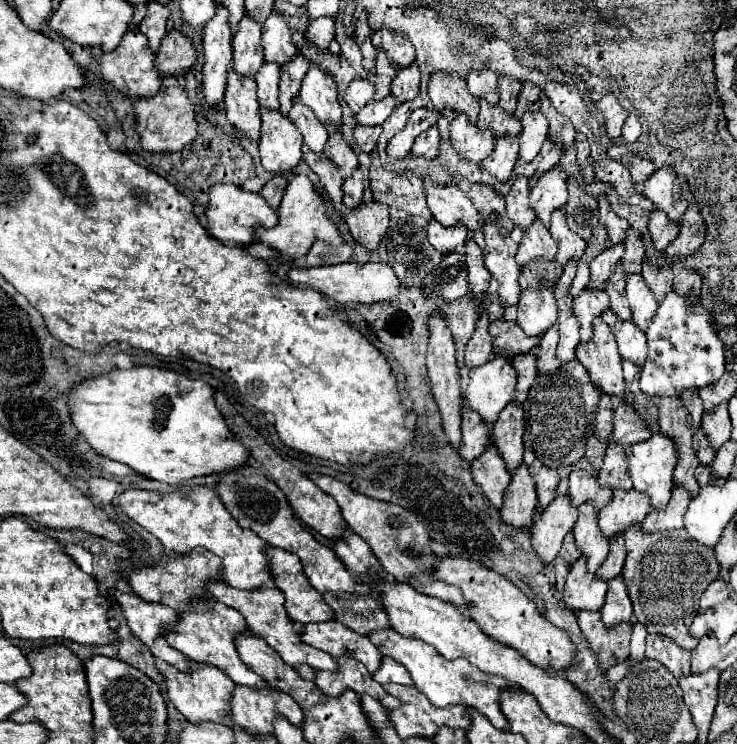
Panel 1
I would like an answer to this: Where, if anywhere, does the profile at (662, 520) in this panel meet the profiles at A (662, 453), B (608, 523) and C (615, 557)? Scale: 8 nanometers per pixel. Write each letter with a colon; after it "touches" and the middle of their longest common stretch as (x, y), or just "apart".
A: touches (667, 502)
B: touches (645, 515)
C: apart

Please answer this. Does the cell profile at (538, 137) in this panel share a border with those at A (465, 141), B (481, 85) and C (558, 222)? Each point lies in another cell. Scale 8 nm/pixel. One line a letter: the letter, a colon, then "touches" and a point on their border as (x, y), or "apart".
A: apart
B: apart
C: apart

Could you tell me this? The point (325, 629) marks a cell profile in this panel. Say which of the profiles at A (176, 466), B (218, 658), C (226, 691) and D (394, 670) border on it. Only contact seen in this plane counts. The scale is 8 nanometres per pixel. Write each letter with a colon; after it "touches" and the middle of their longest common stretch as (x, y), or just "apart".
A: apart
B: apart
C: apart
D: touches (379, 666)

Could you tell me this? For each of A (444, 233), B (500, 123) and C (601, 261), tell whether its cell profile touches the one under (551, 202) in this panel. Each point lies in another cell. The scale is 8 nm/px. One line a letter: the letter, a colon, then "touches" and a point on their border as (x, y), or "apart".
A: apart
B: apart
C: apart

